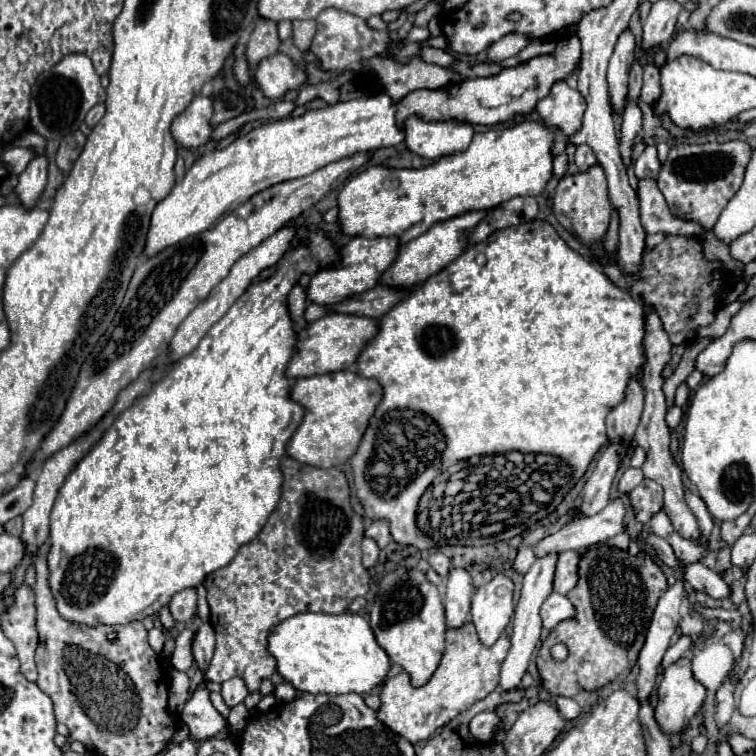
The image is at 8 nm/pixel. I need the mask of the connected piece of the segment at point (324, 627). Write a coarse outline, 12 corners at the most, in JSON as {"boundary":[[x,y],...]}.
{"boundary":[[297,613],[267,651],[301,693],[369,693],[391,667],[357,613]]}

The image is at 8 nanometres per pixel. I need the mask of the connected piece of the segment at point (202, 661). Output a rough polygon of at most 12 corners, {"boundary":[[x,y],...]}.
{"boundary":[[209,623],[195,631],[191,651],[205,671],[213,651],[215,633]]}

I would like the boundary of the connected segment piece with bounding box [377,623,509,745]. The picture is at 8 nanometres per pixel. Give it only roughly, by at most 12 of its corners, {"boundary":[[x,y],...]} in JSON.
{"boundary":[[473,623],[447,631],[423,687],[383,683],[377,719],[411,745],[499,685],[509,651]]}

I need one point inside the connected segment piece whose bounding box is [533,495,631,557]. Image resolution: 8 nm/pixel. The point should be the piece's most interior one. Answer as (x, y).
(580, 532)

